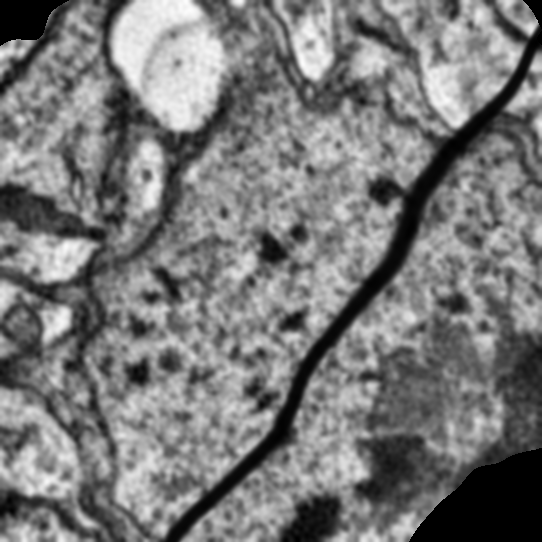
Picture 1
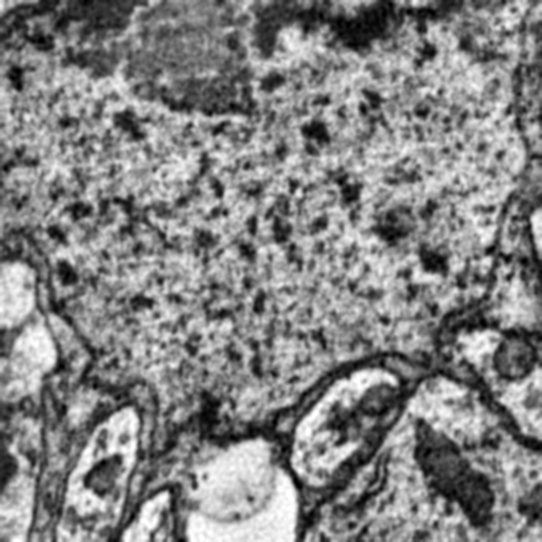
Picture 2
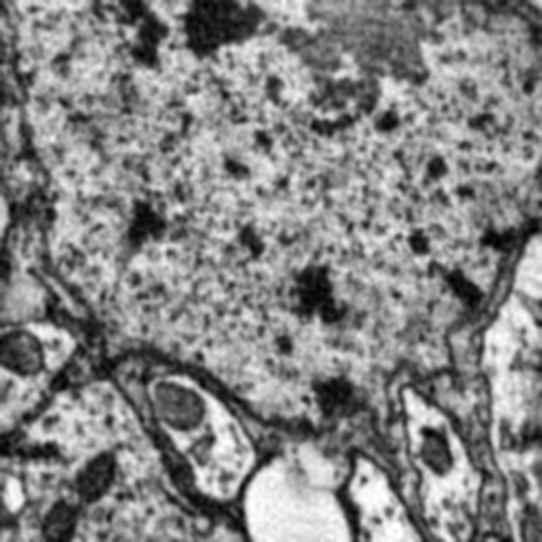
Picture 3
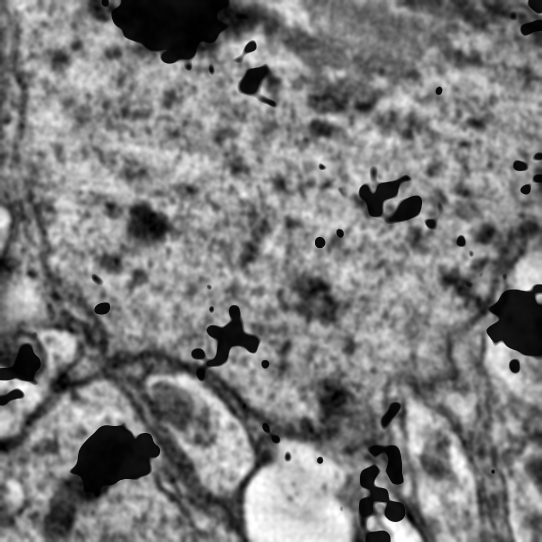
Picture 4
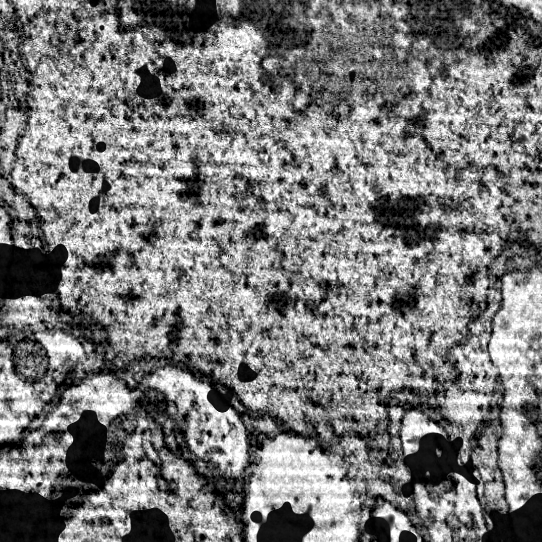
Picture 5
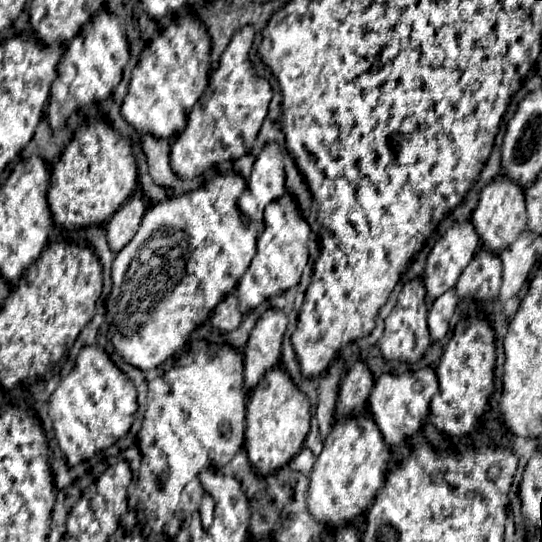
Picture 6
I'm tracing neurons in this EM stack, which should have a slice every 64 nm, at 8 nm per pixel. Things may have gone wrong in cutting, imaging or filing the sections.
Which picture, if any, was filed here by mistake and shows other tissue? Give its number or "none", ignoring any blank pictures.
6

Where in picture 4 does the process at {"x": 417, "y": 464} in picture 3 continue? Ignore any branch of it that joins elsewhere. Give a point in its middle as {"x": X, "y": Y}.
{"x": 447, "y": 489}

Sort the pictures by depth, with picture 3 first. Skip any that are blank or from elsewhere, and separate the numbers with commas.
3, 4, 2, 5, 1

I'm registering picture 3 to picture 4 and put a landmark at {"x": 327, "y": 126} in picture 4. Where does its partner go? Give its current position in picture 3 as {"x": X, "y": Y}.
{"x": 327, "y": 126}

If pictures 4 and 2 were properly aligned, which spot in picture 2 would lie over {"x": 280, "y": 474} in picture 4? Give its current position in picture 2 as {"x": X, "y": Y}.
{"x": 261, "y": 474}

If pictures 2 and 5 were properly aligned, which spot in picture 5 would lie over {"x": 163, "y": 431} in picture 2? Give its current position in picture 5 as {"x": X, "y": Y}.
{"x": 378, "y": 431}

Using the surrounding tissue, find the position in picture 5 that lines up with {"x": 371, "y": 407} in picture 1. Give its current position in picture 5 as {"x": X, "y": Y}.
{"x": 289, "y": 84}

